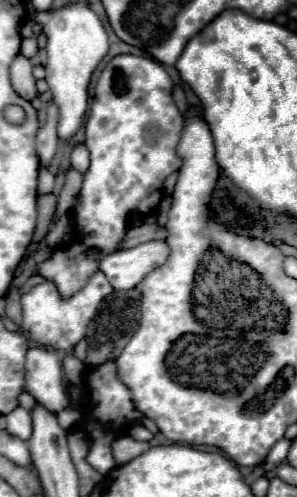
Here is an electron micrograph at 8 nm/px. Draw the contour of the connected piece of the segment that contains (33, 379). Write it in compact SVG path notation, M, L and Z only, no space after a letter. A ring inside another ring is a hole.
M29 348L25 358L25 390L53 412L63 428L73 426L81 416L69 406L63 390L61 360L51 348Z

